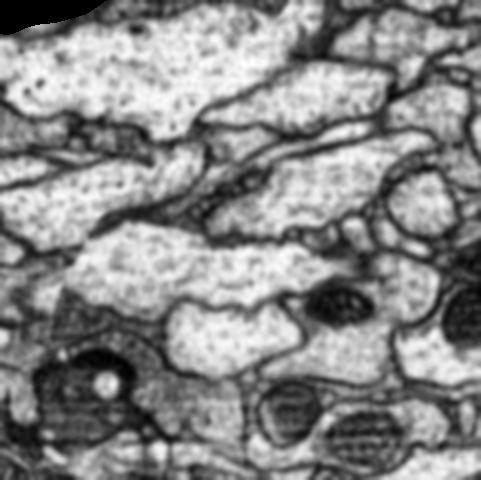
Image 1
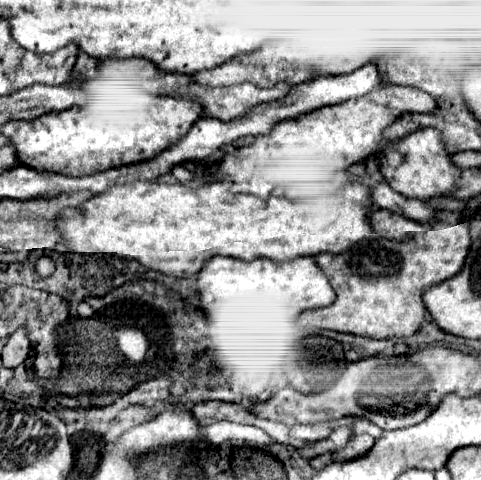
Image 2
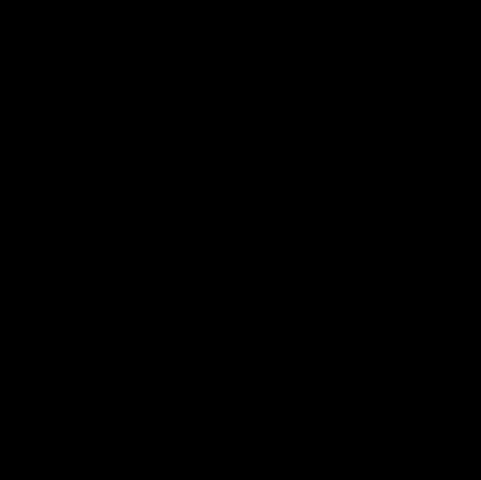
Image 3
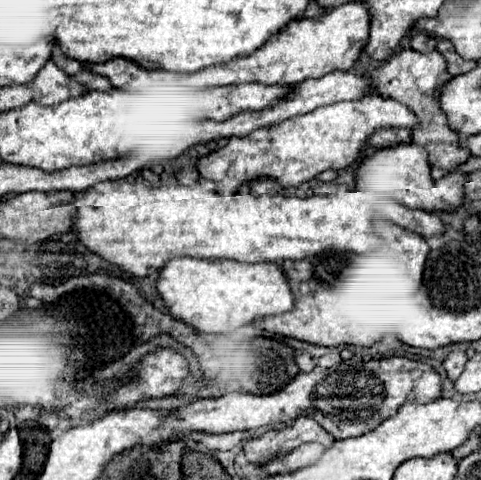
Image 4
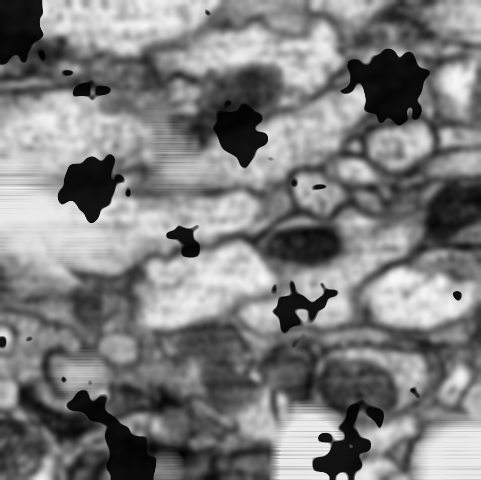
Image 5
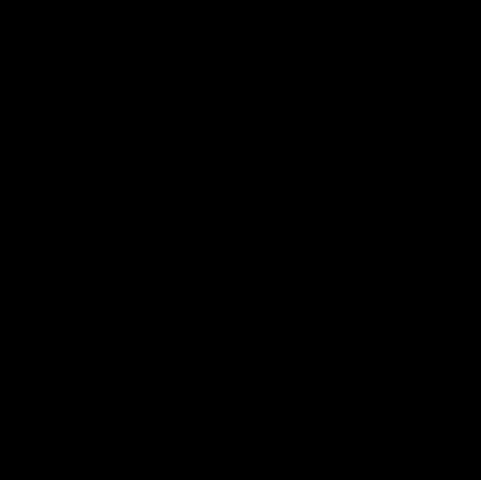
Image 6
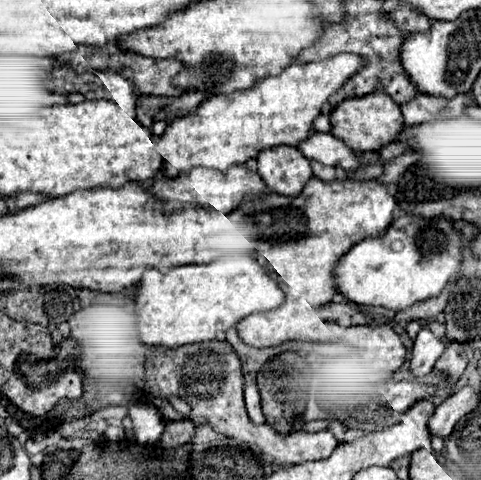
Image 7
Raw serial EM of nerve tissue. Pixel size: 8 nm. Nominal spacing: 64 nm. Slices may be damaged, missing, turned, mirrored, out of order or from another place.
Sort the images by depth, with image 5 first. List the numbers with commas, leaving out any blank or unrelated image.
5, 7, 1, 2, 4

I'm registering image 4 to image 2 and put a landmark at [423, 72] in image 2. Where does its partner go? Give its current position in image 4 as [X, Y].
[395, 83]

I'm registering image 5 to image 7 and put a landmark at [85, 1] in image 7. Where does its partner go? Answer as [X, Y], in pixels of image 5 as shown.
[123, 19]

